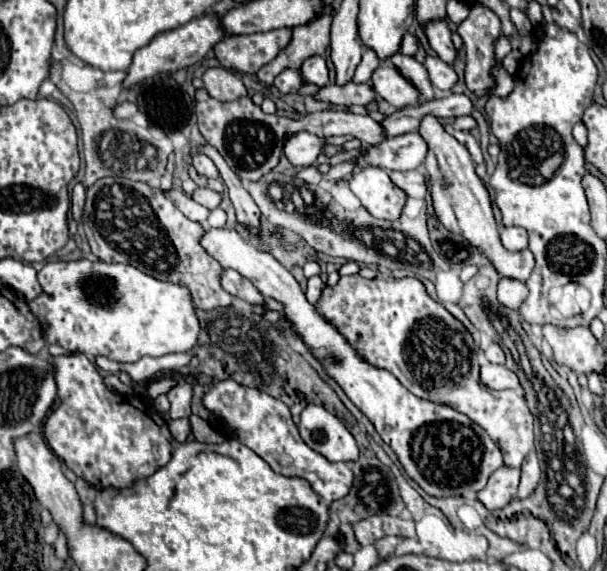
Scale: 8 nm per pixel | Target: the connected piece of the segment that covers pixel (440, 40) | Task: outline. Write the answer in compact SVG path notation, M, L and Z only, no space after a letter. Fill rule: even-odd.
M437 20L433 24L427 24L425 26L425 34L429 38L429 44L431 48L437 52L437 56L447 62L447 64L453 64L457 60L457 48L453 46L451 42L451 30L447 28L445 20Z

